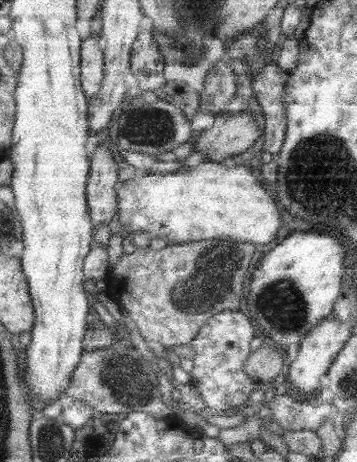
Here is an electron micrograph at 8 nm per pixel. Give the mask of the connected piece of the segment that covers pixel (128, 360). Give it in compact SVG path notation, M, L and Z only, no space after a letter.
M122 339L113 342L110 347L98 347L91 353L85 353L83 363L67 387L65 396L68 400L86 403L99 413L133 411L152 413L160 418L173 417L174 411L164 403L159 375L151 363Z

